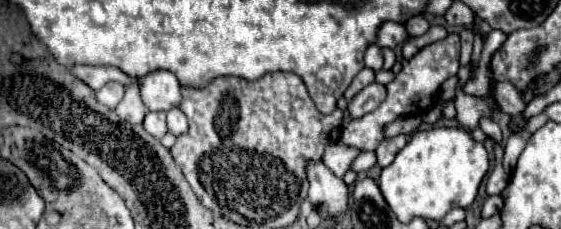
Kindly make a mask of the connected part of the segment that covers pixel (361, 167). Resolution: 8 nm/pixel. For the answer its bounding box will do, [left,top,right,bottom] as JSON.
[353,152,377,174]

